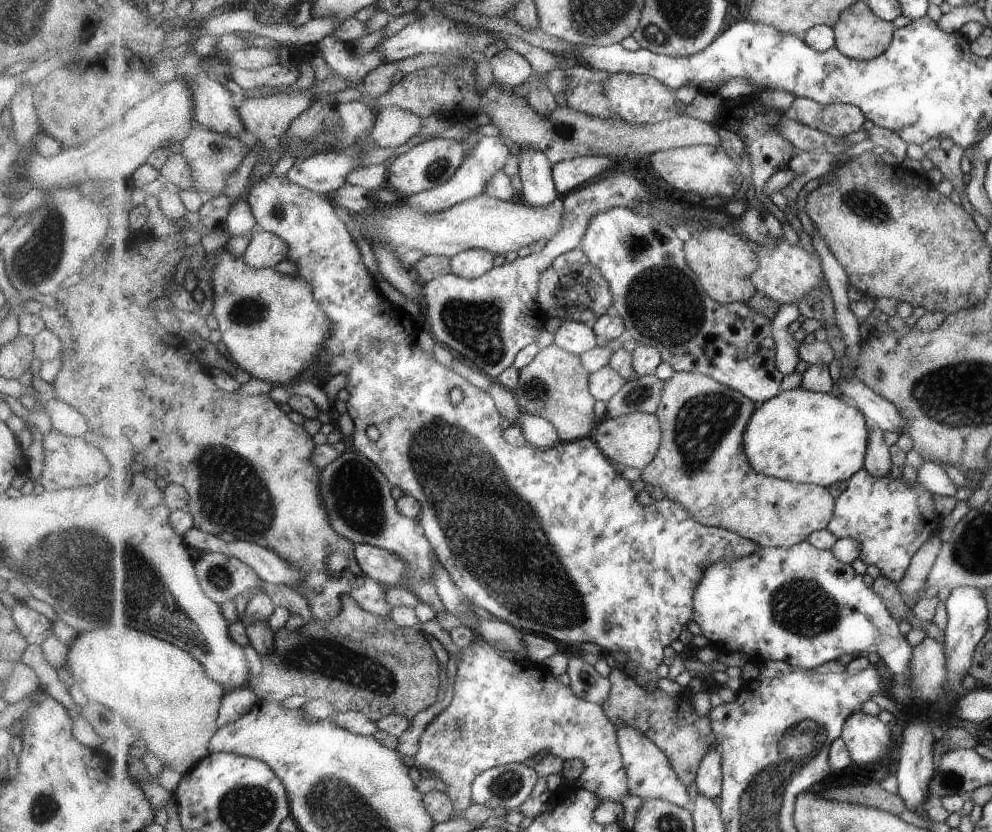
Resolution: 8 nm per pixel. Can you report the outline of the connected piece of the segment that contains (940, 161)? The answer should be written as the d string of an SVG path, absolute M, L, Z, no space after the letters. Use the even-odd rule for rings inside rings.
M954 143L949 151L939 147L935 150L927 150L927 152L928 158L933 160L936 168L954 184L955 191L961 194L966 193L968 184L965 184L965 174L961 170L961 158L965 155L964 148Z

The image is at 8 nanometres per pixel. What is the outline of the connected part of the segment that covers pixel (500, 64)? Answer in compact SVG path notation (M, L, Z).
M511 49L495 54L490 59L489 68L495 82L513 90L524 86L535 73L531 61Z

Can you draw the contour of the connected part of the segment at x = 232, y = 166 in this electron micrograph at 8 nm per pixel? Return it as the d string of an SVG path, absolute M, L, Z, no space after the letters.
M197 128L185 140L180 142L180 155L192 168L192 180L196 182L195 191L211 191L212 196L219 196L227 188L228 182L242 168L242 160L250 152L245 140L239 141L226 135L220 135L207 128Z

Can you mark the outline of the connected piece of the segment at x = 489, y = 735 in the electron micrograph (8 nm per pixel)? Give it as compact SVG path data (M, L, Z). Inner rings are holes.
M434 616L432 619L422 623L421 630L423 630L427 635L432 635L447 651L449 656L453 658L458 658L458 664L456 666L456 679L450 688L453 691L452 700L450 705L441 711L425 728L423 734L421 734L418 742L417 753L414 755L416 766L419 768L424 768L430 771L434 771L436 776L443 779L448 786L449 798L454 802L454 808L457 812L465 812L471 808L471 804L474 803L474 798L472 797L472 786L474 780L486 770L498 767L499 765L506 765L509 763L525 763L527 758L533 755L541 754L541 752L547 752L549 755L558 756L564 761L579 759L583 761L583 774L577 778L575 781L575 786L581 787L583 789L589 790L598 797L602 799L609 799L622 804L623 798L625 798L630 792L630 780L629 775L626 771L626 766L624 765L622 759L622 750L620 749L618 743L618 728L611 722L608 714L603 710L600 704L593 704L579 698L575 692L573 692L573 684L570 686L563 686L555 676L546 672L540 663L533 663L525 660L511 659L505 656L505 652L499 650L496 646L493 646L490 642L487 642L483 637L477 637L476 639L466 647L461 648L451 636L451 633L442 625L439 617Z

